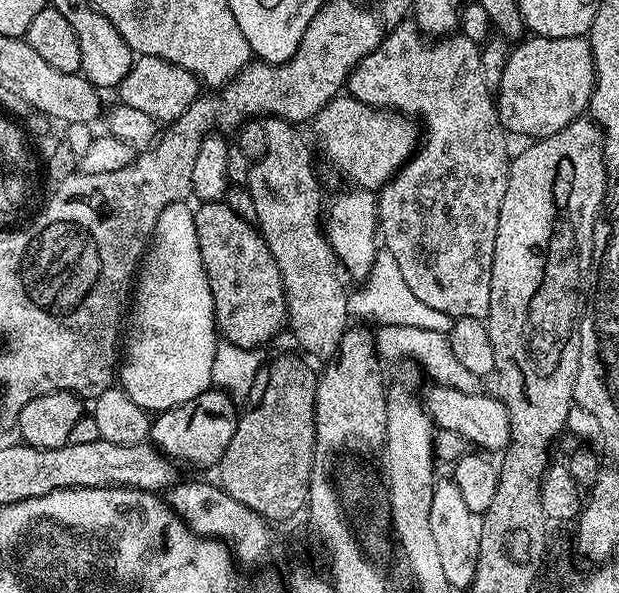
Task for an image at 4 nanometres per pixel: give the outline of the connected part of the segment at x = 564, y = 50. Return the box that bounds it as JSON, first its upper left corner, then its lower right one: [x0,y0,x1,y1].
[495,36,596,139]

